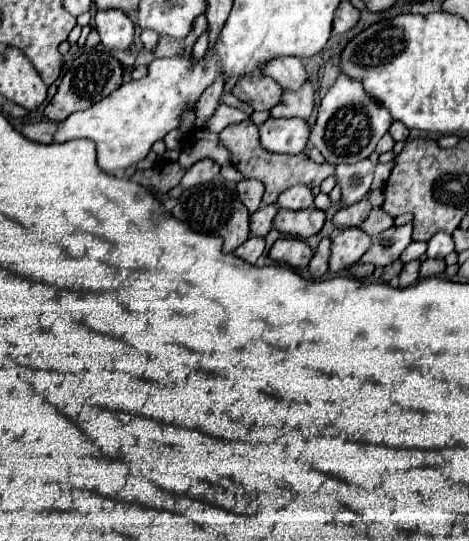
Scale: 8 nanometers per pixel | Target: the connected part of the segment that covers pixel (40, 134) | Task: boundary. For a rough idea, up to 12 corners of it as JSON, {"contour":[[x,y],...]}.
{"contour":[[38,122],[22,128],[22,134],[34,142],[52,144],[58,126]]}

